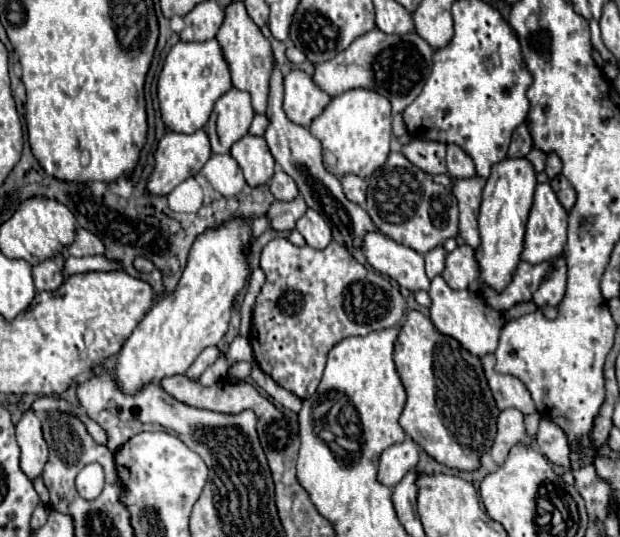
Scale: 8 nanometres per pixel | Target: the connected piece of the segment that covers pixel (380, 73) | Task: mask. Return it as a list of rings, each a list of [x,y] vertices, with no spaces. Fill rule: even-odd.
[[[373,29],[361,35],[349,49],[337,53],[337,57],[317,63],[313,71],[313,81],[329,97],[345,93],[345,89],[373,89],[387,97],[393,105],[393,115],[401,113],[423,89],[433,67],[433,49],[417,33],[407,35],[387,35],[381,29]]]

